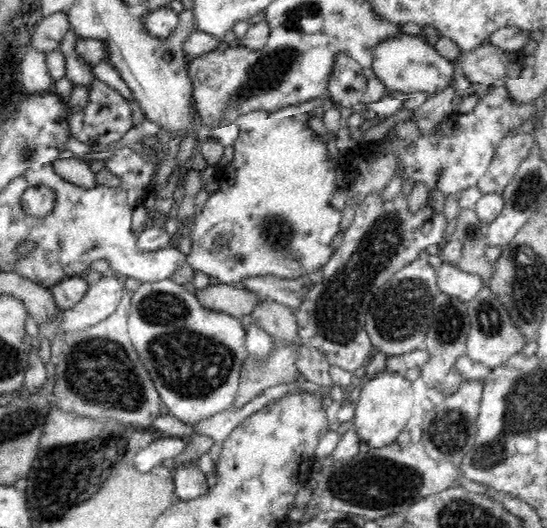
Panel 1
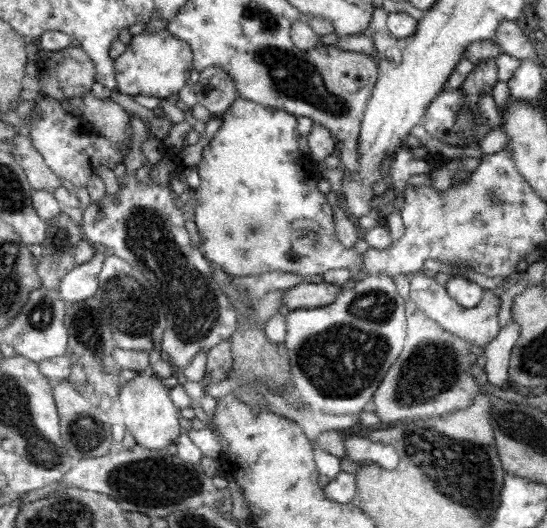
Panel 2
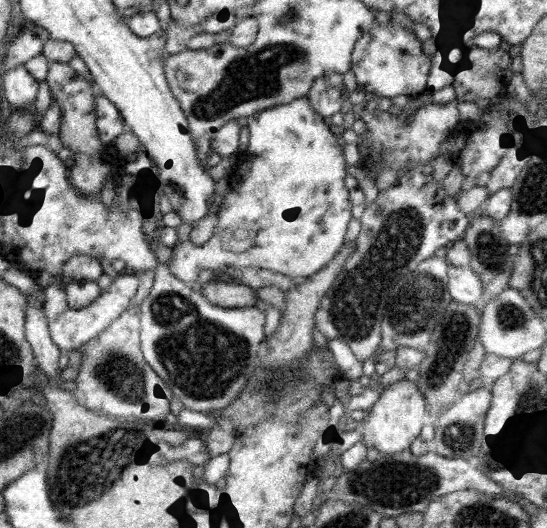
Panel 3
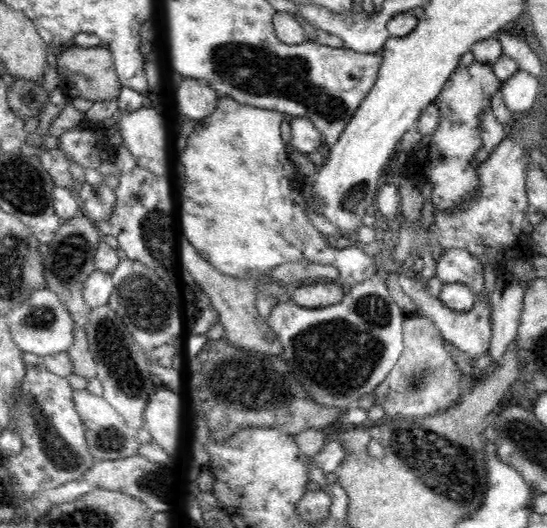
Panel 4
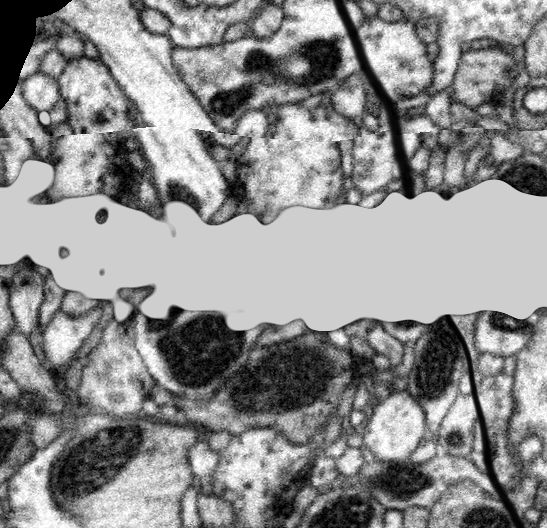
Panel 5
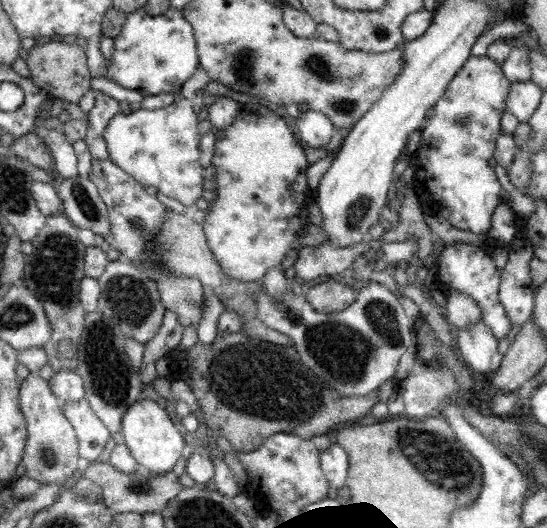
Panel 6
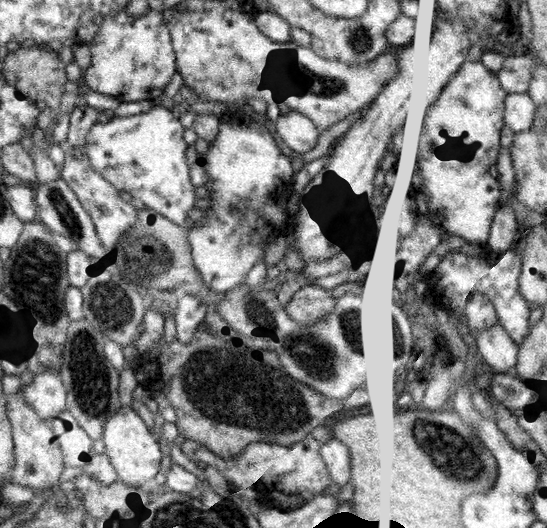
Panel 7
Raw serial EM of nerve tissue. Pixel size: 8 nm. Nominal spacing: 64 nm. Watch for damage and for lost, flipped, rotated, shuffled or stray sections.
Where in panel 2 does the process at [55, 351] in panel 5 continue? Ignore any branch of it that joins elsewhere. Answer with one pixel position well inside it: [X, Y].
[480, 325]

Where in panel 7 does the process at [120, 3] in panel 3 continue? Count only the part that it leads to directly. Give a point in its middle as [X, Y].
[359, 41]

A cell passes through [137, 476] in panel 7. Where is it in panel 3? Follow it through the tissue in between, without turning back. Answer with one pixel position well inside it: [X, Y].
[394, 421]

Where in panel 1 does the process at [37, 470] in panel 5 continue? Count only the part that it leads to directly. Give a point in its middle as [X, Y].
[3, 506]

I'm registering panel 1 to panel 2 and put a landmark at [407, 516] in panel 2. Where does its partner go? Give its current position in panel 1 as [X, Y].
[125, 518]

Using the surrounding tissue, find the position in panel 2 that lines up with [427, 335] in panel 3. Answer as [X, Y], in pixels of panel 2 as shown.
[119, 335]

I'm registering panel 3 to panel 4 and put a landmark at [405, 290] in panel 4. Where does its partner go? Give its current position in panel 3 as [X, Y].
[134, 290]

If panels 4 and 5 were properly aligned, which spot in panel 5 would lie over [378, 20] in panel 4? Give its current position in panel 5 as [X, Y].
[182, 16]

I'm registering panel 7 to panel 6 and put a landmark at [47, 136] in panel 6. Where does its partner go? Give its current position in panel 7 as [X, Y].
[24, 143]

